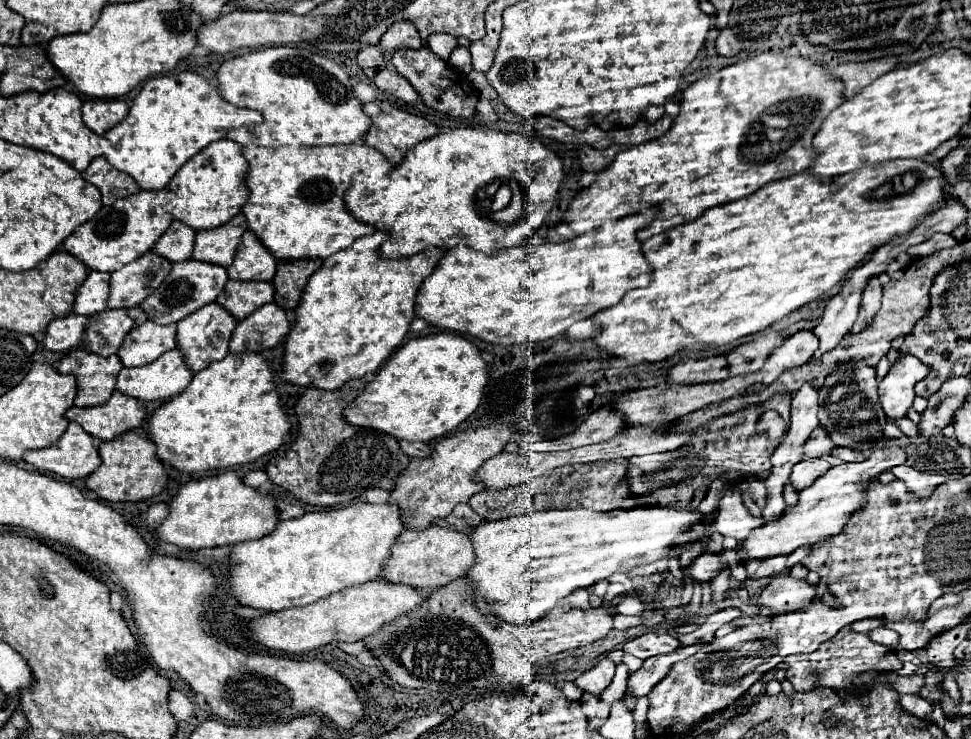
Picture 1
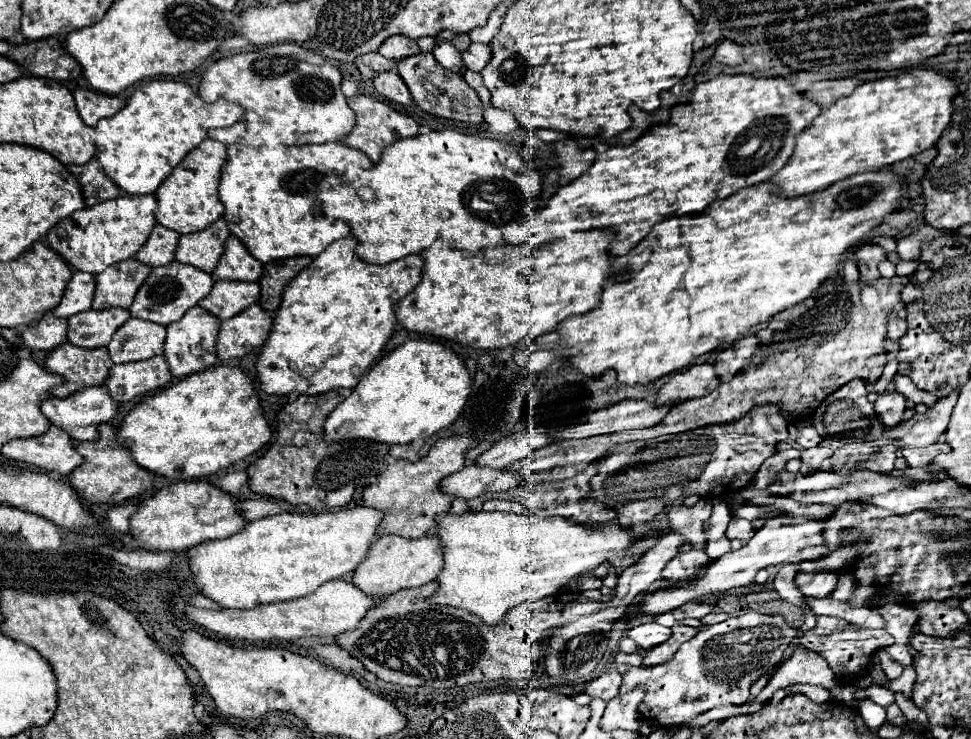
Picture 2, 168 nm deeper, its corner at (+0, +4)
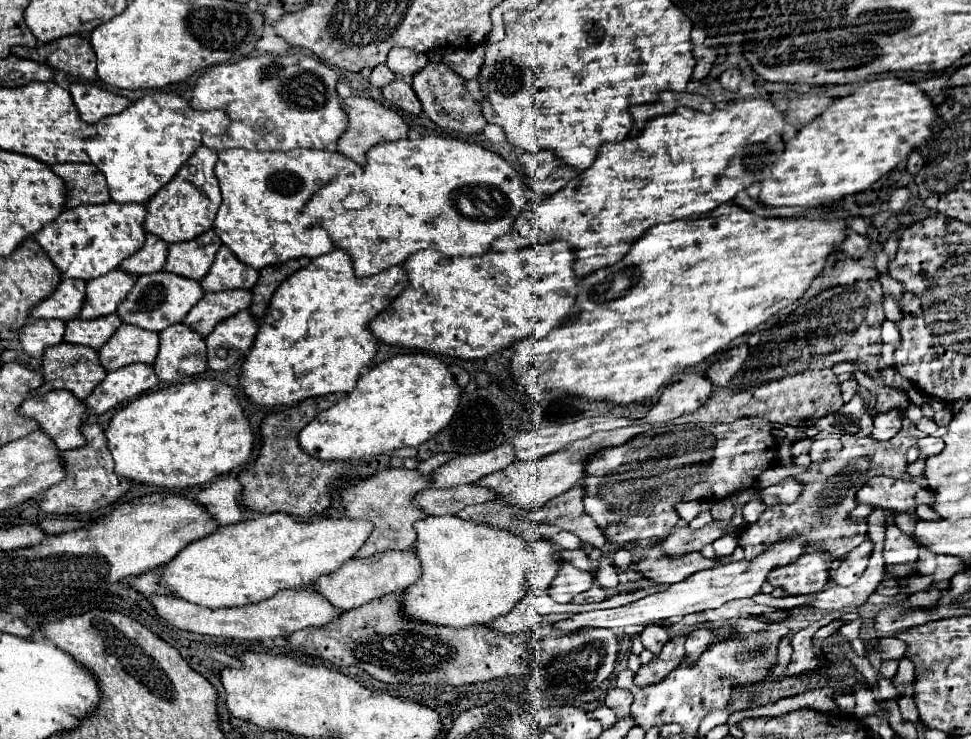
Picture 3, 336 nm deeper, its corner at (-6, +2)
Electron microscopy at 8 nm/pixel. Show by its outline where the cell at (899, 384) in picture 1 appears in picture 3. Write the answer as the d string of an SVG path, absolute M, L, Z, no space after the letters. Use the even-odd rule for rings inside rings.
M889 409L885 413L877 413L873 423L875 423L875 427L873 427L871 437L879 439L879 441L887 441L899 433L901 423L903 423L903 415L899 409Z

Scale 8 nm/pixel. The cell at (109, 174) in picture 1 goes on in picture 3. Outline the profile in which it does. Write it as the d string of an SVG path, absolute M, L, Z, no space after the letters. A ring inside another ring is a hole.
M57 163L51 167L67 187L67 207L107 203L109 187L103 173L95 165Z

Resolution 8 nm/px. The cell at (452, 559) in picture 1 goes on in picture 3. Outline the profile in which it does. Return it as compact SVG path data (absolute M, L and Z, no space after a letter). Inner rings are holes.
M407 549L407 551L383 551L383 553L375 553L367 559L351 559L347 563L343 563L343 567L339 567L339 571L331 573L331 575L323 575L313 589L319 591L323 597L327 597L335 607L349 611L355 607L361 607L373 599L379 599L387 593L393 591L405 591L407 587L411 587L411 583L417 583L421 575L421 563L419 557L415 555L415 549Z

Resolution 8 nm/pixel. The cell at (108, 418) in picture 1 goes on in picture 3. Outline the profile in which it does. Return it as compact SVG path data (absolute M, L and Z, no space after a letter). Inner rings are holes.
M51 391L29 397L19 411L35 419L41 431L51 435L61 451L83 447L85 439L79 435L79 427L89 419L89 411L81 399L71 397L71 391Z

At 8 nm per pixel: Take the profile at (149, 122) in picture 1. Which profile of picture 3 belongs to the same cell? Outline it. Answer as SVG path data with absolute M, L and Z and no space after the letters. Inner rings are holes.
M151 91L123 113L101 119L95 125L97 137L87 139L83 147L91 163L105 175L113 201L147 203L203 145L201 139L205 133L223 135L229 125L231 119L225 111L195 111L181 95Z

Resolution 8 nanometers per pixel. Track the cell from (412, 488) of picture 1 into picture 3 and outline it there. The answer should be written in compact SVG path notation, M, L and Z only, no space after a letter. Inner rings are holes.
M385 469L341 491L345 503L345 515L351 519L369 519L375 525L371 537L355 557L371 557L387 549L411 549L417 539L413 523L425 517L425 513L413 505L413 499L419 491L427 487L431 487L431 475L423 475L419 471L409 471L409 469Z

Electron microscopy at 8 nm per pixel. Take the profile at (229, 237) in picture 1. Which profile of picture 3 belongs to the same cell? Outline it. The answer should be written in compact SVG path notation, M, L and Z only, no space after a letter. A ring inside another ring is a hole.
M213 229L191 241L173 243L173 245L169 245L165 271L201 281L209 273L213 259L221 245L223 243L221 243L219 235L215 235Z

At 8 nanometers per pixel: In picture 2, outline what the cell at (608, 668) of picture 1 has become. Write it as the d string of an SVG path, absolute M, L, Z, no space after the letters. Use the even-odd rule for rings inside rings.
M609 671L597 679L593 679L591 683L587 683L585 693L603 701L611 701L613 697L619 695L619 687L621 687L621 675L617 671Z

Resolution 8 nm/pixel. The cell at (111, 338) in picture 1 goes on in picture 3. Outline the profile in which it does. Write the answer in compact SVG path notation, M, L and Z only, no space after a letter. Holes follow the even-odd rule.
M115 313L97 317L97 319L73 319L73 321L67 321L65 341L101 349L115 333L115 329L119 329L119 325L121 325L121 319Z

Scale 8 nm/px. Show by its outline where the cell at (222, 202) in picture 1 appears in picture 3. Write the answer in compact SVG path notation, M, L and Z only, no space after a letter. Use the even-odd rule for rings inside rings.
M201 145L199 151L187 159L187 163L179 169L179 175L167 183L159 193L155 193L147 203L147 219L145 219L145 231L161 237L167 243L179 243L179 241L191 241L197 235L209 231L213 227L217 209L221 205L221 191L219 181L215 177L215 163L219 159L219 153L211 147Z

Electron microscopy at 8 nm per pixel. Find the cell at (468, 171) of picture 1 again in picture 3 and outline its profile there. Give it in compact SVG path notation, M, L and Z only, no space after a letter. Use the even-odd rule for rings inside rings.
M427 135L419 139L379 143L377 147L371 147L367 151L367 165L359 167L361 169L353 173L337 175L329 185L321 187L307 205L307 215L311 215L313 221L319 221L331 233L335 245L351 255L353 269L359 277L379 273L381 269L393 265L401 265L409 255L421 249L435 249L445 257L487 253L497 237L511 233L515 217L527 205L525 181L501 155L483 149L477 143L467 143L451 137Z

